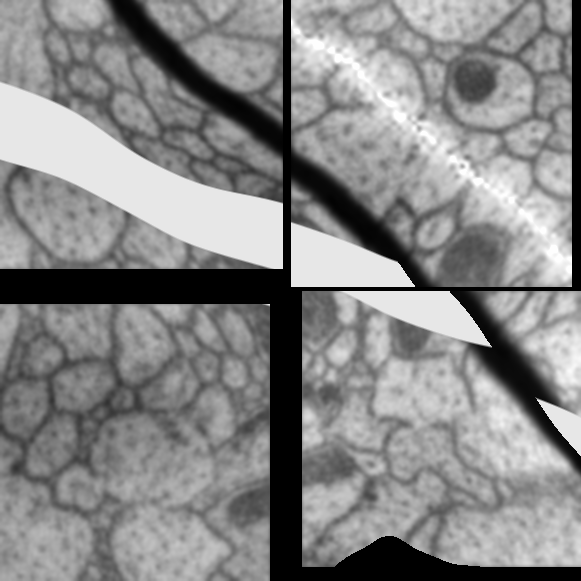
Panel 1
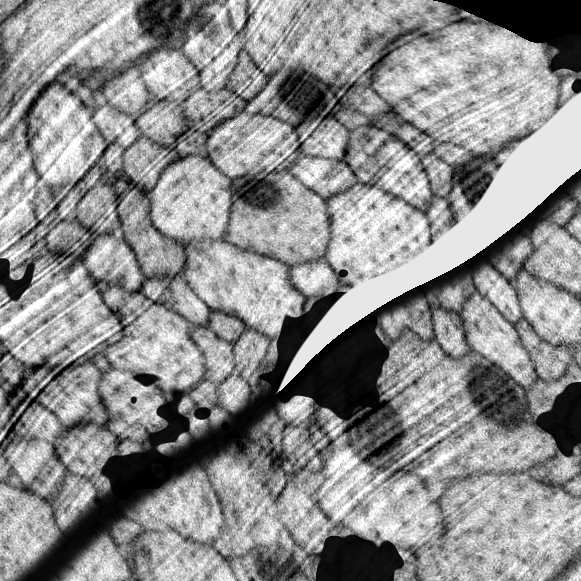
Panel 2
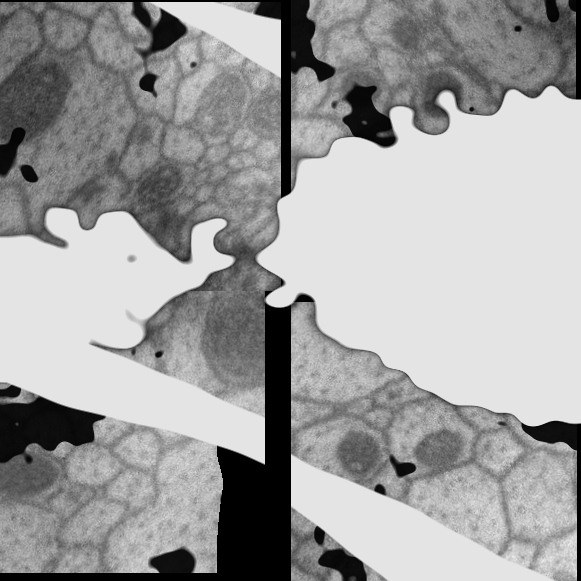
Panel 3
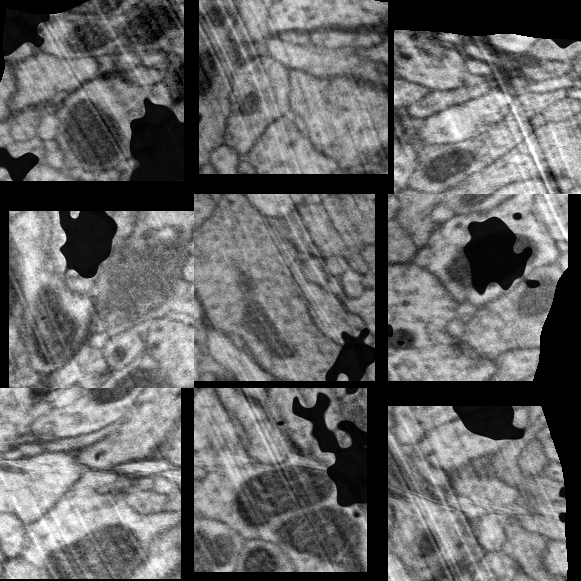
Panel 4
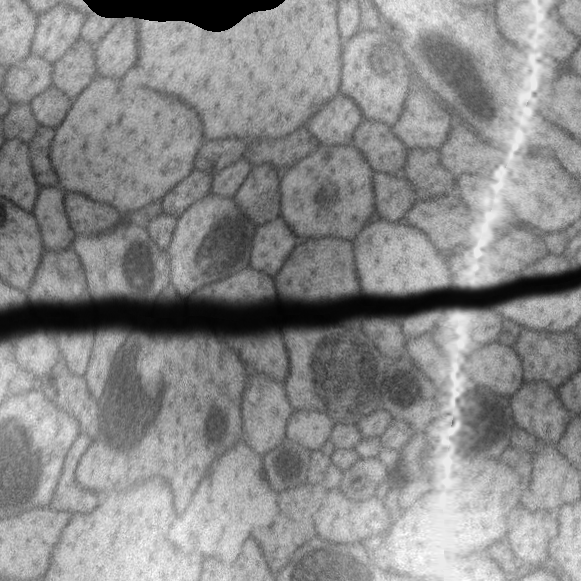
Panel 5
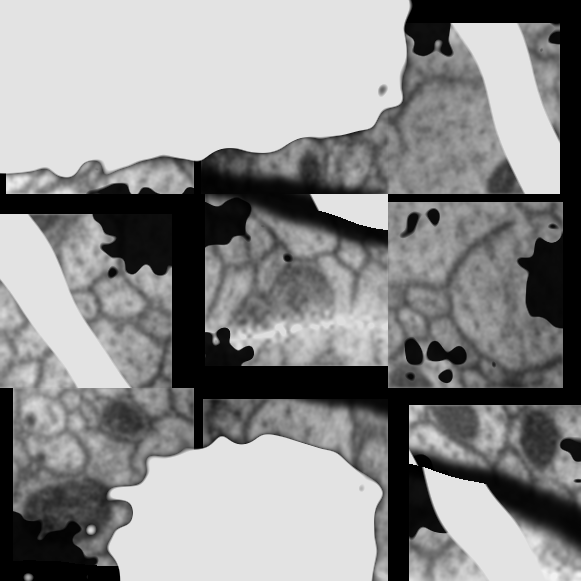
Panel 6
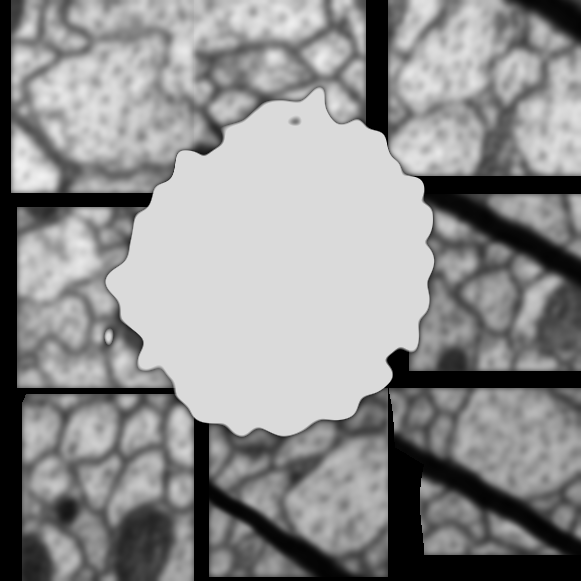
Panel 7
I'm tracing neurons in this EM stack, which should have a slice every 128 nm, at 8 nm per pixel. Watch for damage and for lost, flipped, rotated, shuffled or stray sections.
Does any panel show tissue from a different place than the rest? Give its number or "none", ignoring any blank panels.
4

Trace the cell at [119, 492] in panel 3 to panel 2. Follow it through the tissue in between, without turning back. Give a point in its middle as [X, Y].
[37, 467]

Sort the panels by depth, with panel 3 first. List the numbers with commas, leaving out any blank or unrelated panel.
3, 6, 5, 7, 1, 2

